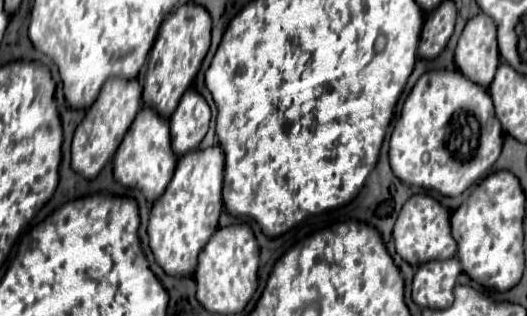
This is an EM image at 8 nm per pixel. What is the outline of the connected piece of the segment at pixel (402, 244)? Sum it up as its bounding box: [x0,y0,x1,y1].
[393,195,457,265]

